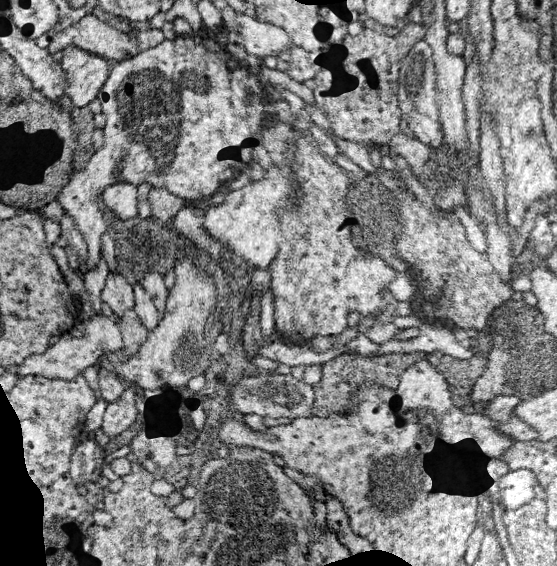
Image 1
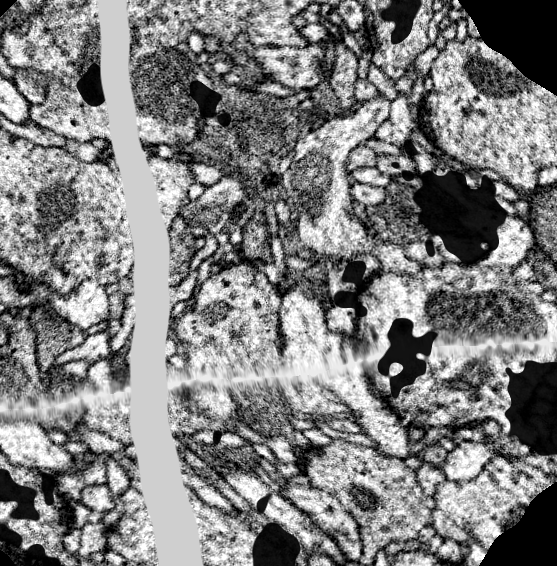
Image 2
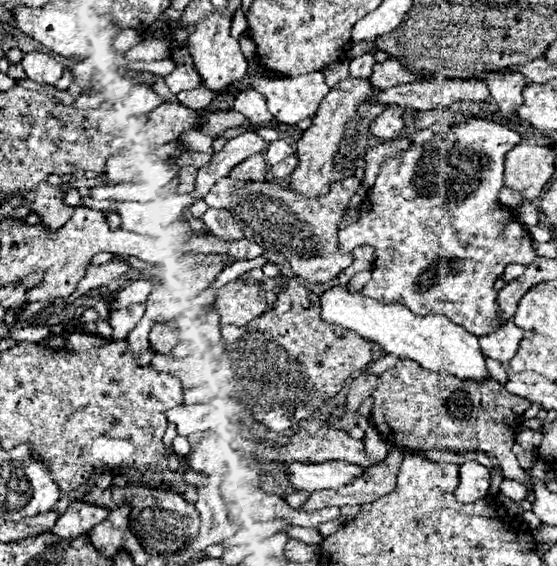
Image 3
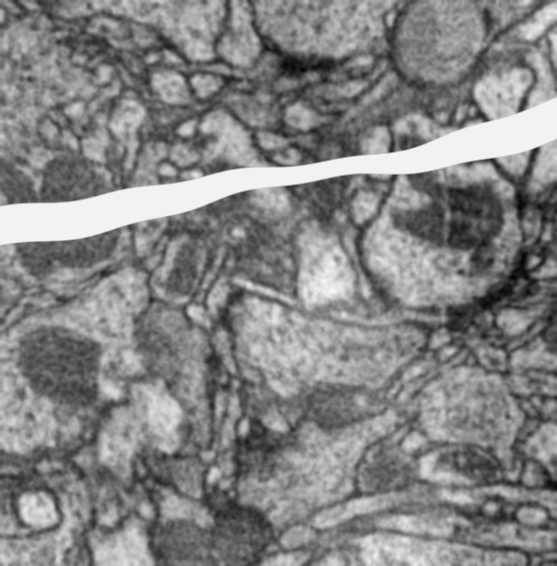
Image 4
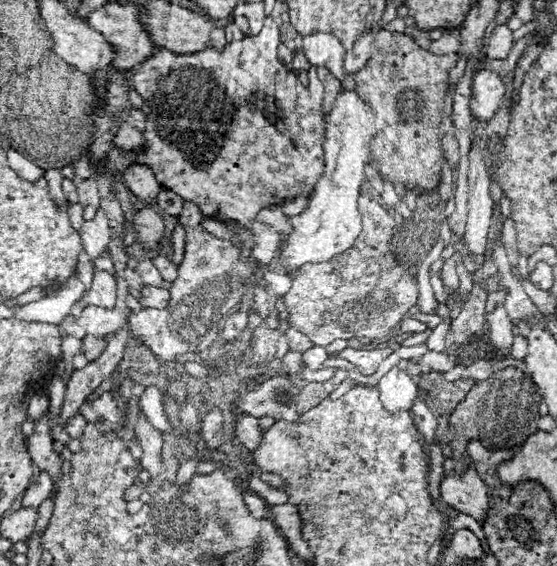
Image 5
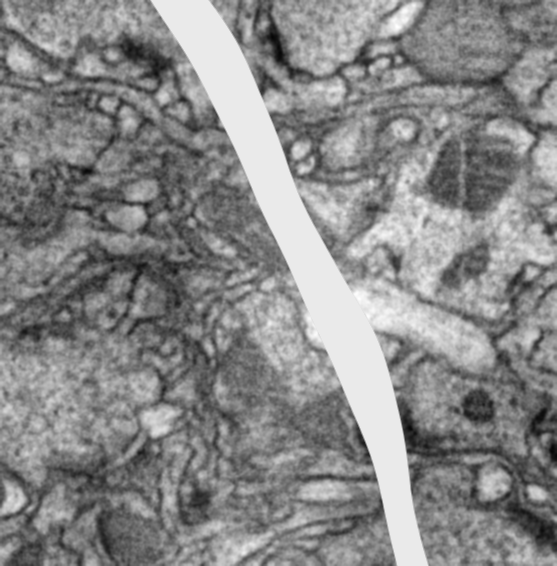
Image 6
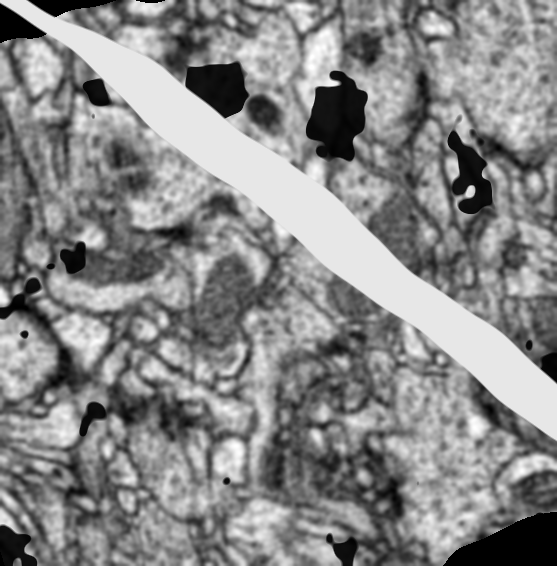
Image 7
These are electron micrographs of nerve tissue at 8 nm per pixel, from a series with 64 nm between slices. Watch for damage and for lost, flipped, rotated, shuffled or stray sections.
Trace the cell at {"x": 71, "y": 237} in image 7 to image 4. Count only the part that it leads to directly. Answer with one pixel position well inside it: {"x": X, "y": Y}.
{"x": 377, "y": 142}

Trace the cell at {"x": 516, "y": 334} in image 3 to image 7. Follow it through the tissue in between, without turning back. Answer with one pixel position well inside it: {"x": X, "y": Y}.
{"x": 306, "y": 16}

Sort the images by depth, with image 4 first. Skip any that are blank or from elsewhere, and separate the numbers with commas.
4, 1, 2, 5, 6, 3, 7

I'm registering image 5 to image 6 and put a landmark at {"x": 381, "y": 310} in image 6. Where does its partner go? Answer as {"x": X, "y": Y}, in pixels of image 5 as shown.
{"x": 340, "y": 220}

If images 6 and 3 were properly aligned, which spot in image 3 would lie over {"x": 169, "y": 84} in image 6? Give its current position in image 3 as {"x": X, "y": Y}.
{"x": 186, "y": 67}

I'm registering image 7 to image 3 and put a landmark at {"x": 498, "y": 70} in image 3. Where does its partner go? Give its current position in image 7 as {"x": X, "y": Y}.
{"x": 16, "y": 135}

